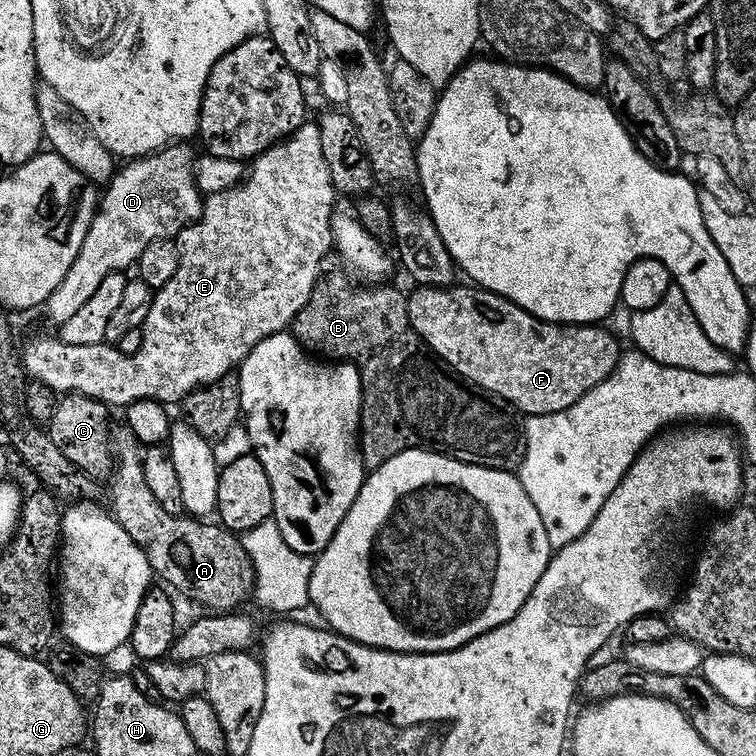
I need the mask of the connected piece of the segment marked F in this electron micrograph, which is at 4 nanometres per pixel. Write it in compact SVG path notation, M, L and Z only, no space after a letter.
M423 286L413 287L407 293L408 313L410 314L410 326L422 338L422 342L426 342L426 346L430 346L430 350L434 350L434 354L438 354L438 358L442 358L454 369L458 374L462 374L462 378L466 378L470 382L474 382L482 390L490 390L494 394L498 394L498 398L502 398L508 404L516 409L517 413L523 414L525 417L532 415L554 414L556 411L566 410L570 406L574 406L576 402L592 387L598 386L600 382L607 378L616 368L622 355L622 347L604 329L599 323L594 324L551 324L549 320L539 320L534 314L530 314L524 308L519 308L514 301L508 300L504 296L500 296L496 292L487 292L479 286L467 286L468 288L456 288L457 286L449 286L446 288L425 288Z

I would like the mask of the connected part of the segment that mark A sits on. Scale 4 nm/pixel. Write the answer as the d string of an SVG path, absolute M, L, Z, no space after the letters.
M117 424L117 428L115 425L110 432L114 467L107 481L109 500L106 504L112 517L122 530L126 530L126 534L130 534L130 538L134 538L146 556L146 562L150 562L153 573L159 579L161 576L169 589L177 588L182 595L205 604L208 607L205 609L216 614L239 609L243 605L240 603L253 595L256 582L243 539L219 522L208 524L212 522L162 507L142 475L142 445L136 441L127 424Z

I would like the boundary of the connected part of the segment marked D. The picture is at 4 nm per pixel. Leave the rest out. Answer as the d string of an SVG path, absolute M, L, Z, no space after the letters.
M177 142L169 144L167 148L159 152L152 152L149 156L137 156L129 159L128 164L119 169L108 181L99 197L96 213L90 222L90 230L86 230L86 238L82 238L82 250L78 250L78 258L70 262L70 270L66 270L66 278L58 282L54 294L44 301L43 311L48 311L48 316L56 326L66 322L70 314L78 311L78 306L93 296L94 290L106 274L111 272L124 272L131 269L136 259L155 240L170 240L180 235L180 231L187 224L193 224L204 209L204 200L200 188L196 185L196 161L197 157L192 156L191 143Z

